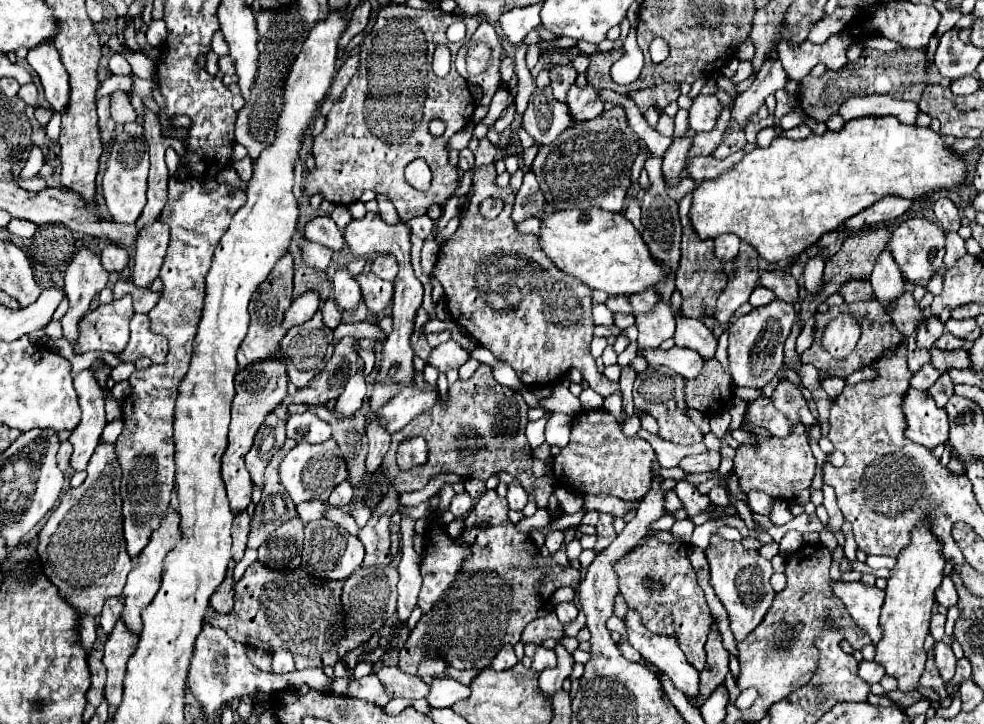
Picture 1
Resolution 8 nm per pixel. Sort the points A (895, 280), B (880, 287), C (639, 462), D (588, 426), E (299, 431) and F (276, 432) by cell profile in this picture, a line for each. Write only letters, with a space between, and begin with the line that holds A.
A B
C D
E
F

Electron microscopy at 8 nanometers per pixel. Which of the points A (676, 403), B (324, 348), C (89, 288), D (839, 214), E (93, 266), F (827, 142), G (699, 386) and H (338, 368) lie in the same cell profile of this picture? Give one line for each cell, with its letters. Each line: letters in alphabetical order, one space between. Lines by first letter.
A
B
C E
D F
G
H

